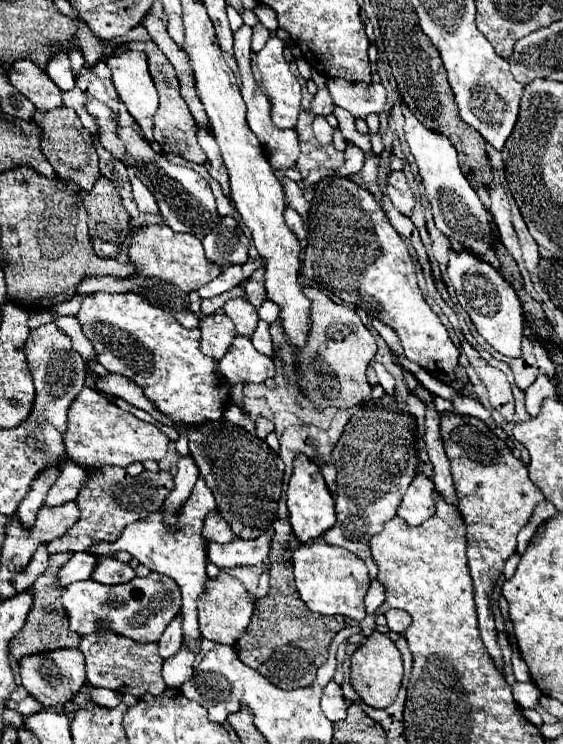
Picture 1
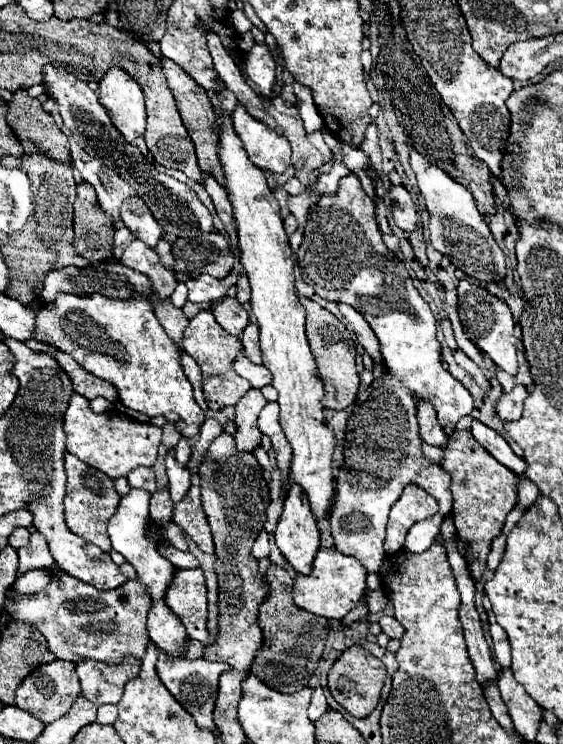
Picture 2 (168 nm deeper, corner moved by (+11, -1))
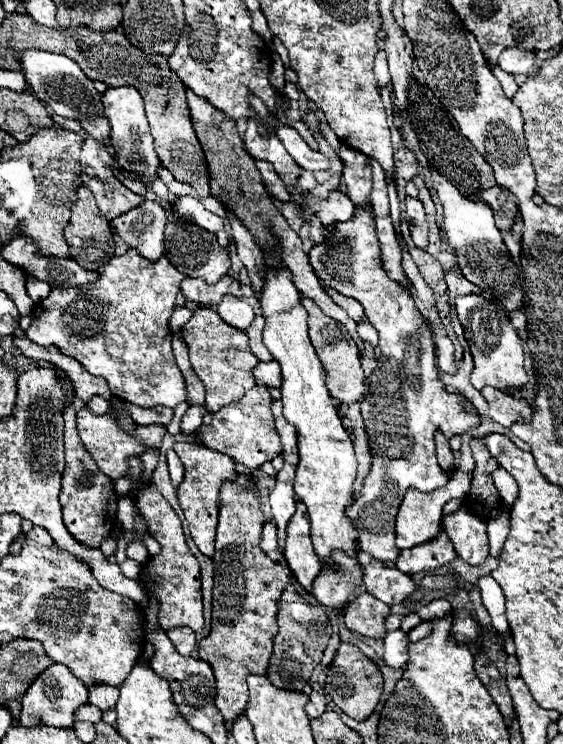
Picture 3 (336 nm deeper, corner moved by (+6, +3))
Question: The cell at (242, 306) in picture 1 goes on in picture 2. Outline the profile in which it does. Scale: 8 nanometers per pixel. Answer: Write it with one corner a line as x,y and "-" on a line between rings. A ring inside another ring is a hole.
222,298
212,306
212,314
216,322
232,336
240,336
240,332
248,326
248,312
236,298

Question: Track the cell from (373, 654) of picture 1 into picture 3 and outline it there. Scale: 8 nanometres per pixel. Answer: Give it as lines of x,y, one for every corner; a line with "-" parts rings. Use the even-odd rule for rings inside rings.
341,644
333,664
327,670
327,682
325,682
325,692
333,698
333,702
351,718
355,720
365,720
367,716
373,714
379,696
383,692
383,674
379,672
377,664
369,660
357,646
353,644

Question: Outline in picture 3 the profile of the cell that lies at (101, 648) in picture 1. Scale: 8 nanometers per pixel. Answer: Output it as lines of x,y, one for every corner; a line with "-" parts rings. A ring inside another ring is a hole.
95,684
89,686
89,702
95,704
101,710
109,710
115,708
119,700
119,688
113,688
109,684

